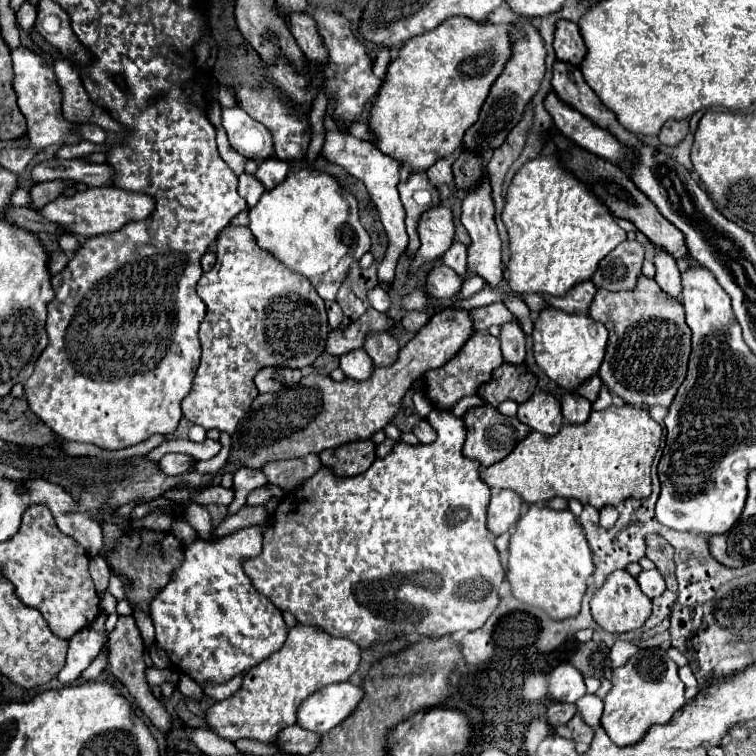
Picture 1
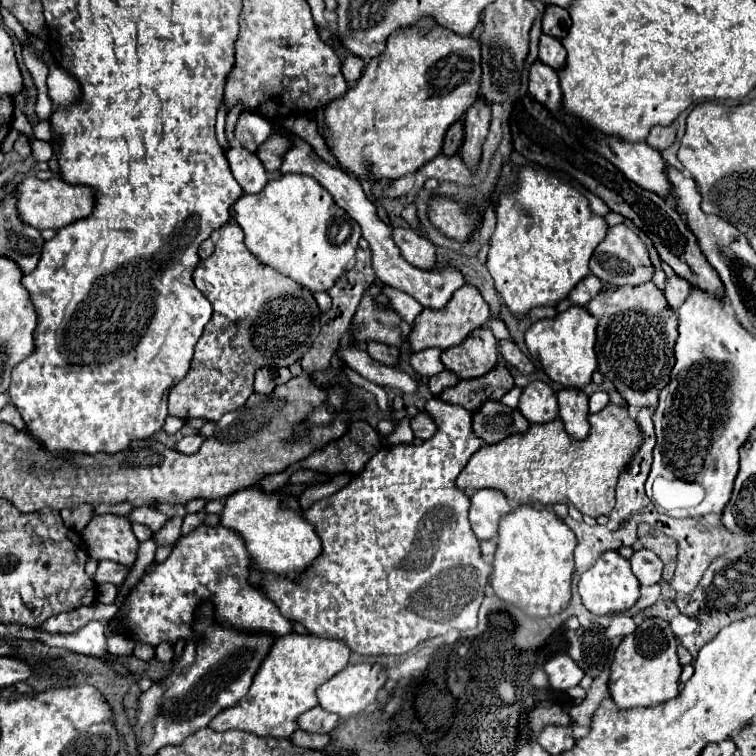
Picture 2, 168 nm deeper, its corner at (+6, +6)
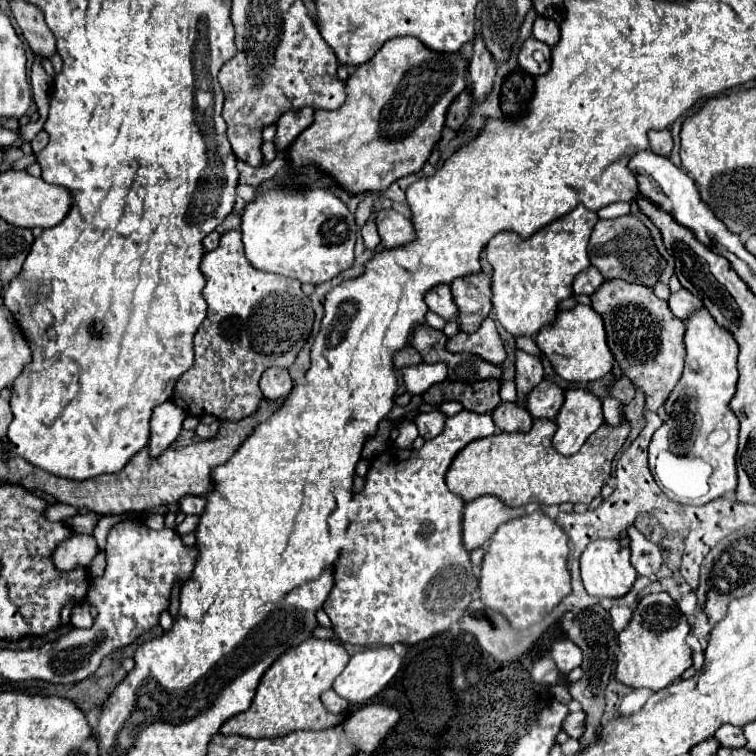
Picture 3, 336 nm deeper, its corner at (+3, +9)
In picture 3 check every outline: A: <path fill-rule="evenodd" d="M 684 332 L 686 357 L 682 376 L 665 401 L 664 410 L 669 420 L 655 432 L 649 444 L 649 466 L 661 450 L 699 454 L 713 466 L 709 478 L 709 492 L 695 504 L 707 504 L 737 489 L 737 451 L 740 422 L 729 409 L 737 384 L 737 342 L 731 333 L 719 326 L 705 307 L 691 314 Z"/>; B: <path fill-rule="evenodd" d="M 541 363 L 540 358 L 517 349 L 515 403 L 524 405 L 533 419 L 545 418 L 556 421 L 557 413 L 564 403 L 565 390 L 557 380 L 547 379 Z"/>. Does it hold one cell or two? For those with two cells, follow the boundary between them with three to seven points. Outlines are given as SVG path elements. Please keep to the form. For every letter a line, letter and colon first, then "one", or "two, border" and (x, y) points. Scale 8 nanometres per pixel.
A: one
B: two, border (546, 377), (526, 396), (524, 404)

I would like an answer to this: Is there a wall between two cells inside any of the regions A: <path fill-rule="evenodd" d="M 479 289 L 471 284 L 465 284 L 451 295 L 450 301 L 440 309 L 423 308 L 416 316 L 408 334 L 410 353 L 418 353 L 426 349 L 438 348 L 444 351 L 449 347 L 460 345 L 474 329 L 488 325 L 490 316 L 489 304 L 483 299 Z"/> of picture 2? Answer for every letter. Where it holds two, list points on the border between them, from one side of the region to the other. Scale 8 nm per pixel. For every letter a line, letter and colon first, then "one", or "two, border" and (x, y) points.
A: one

